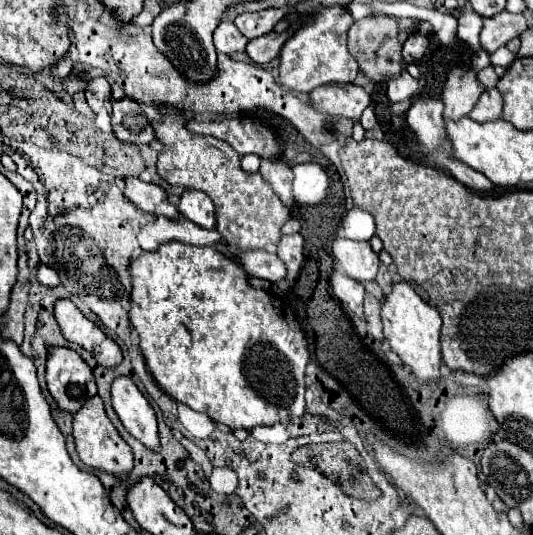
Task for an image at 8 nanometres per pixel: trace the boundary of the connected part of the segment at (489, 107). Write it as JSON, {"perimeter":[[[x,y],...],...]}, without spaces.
{"perimeter":[[[497,88],[493,90],[485,90],[479,98],[479,102],[475,104],[475,108],[469,112],[469,118],[475,122],[491,122],[491,120],[499,120],[503,112],[503,96]]]}

